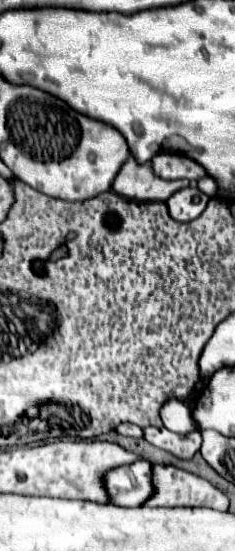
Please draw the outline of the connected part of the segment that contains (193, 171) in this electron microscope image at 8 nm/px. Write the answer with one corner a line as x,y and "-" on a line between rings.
159,151
157,155
153,155
153,159
149,161
151,163
151,169
153,169
153,173
157,173
157,177
161,177
161,179
189,179
189,181
199,181
199,179
203,179
203,177
209,177
209,175
205,175
205,169
197,163
197,161
193,161
191,157
187,157
187,155
183,155
183,153
173,153
173,151

